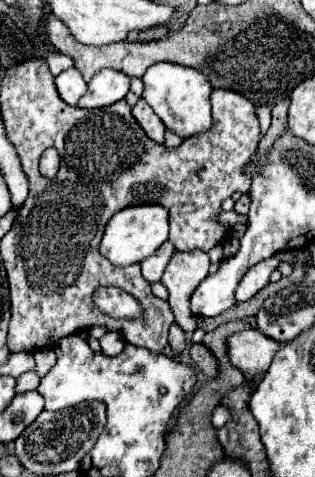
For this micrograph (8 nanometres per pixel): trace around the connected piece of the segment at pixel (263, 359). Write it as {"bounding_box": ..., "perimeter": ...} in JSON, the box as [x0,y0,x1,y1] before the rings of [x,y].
{"bounding_box":[229,330,279,382],"perimeter":[[[243,330],[229,338],[231,364],[235,364],[251,382],[257,382],[269,370],[279,348],[279,342],[267,338],[259,330]]]}

